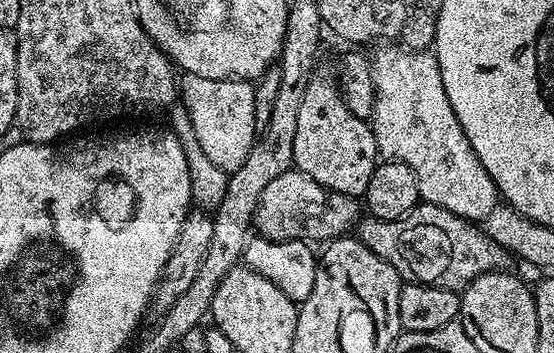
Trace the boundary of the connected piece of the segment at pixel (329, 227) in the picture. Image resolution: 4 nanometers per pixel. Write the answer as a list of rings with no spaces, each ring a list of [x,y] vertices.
[[[294,167],[271,179],[271,183],[263,187],[263,195],[253,216],[253,224],[260,236],[272,241],[328,243],[348,234],[349,225],[356,226],[362,216],[363,205],[358,198],[333,193]]]

